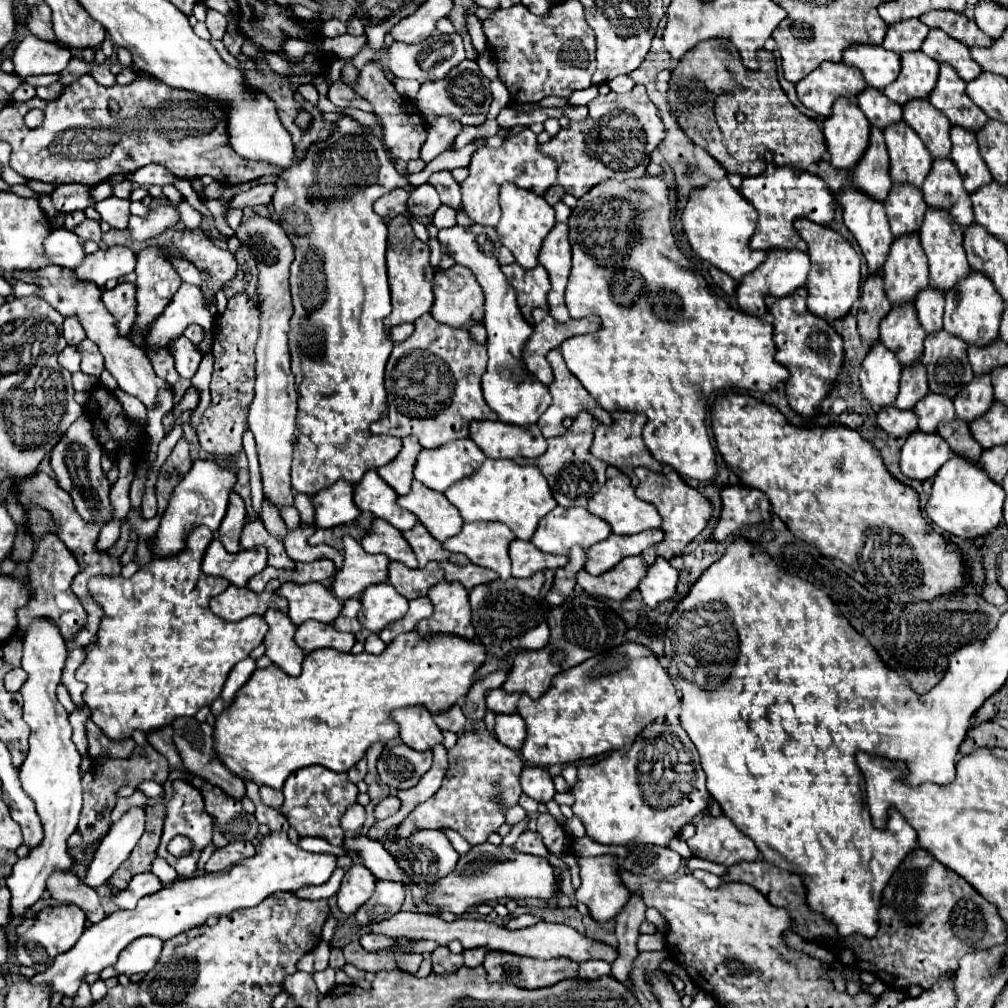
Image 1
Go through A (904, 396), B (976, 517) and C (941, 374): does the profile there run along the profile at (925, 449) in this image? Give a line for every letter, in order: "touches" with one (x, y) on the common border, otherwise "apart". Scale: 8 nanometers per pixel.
A: apart
B: touches (941, 465)
C: apart

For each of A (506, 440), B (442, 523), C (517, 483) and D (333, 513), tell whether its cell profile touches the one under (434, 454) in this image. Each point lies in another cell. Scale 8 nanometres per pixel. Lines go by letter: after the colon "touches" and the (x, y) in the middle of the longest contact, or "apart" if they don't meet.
A: touches (478, 446)
B: touches (428, 487)
C: touches (466, 476)
D: apart

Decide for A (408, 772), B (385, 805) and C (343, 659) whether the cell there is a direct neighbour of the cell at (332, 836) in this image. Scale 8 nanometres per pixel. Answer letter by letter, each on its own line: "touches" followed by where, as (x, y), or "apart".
A: apart
B: apart
C: touches (313, 765)

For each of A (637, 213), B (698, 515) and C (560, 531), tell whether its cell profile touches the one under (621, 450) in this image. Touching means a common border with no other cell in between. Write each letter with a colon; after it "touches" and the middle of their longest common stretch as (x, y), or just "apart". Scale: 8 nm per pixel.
A: touches (641, 432)
B: touches (645, 468)
C: apart

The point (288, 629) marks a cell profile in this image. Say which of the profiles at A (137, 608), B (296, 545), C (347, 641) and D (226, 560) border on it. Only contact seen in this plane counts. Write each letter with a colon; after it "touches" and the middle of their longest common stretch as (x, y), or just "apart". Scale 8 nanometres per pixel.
A: touches (267, 628)
B: apart
C: touches (296, 642)
D: apart

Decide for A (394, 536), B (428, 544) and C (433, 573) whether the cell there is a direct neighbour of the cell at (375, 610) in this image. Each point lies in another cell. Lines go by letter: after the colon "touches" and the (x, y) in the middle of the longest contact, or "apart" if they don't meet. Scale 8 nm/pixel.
A: apart
B: apart
C: touches (398, 591)

